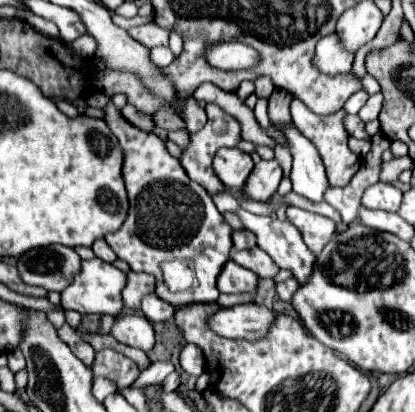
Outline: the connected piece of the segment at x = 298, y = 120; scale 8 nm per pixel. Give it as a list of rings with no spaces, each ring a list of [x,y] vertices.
[[[292,100],[290,112],[292,112],[292,120],[294,120],[296,128],[318,148],[318,152],[320,152],[320,156],[324,160],[324,166],[326,166],[326,176],[328,176],[330,186],[346,186],[360,168],[360,158],[346,144],[346,138],[348,138],[348,132],[344,128],[346,110],[338,110],[334,114],[330,114],[330,116],[320,116],[320,114],[314,114],[300,100]]]

